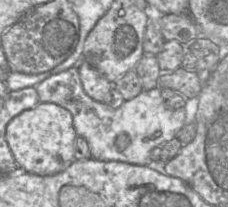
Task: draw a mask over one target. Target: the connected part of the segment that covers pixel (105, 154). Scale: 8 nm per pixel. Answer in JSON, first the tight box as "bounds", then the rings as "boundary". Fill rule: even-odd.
{"bounds":[34,67,192,165],"boundary":[[[77,67],[52,75],[34,88],[40,102],[54,103],[72,114],[76,134],[87,141],[91,157],[99,161],[149,165],[152,161],[151,151],[175,139],[179,131],[192,122],[189,101],[185,108],[171,109],[165,104],[160,87],[143,90],[135,98],[125,100],[117,109],[95,101],[84,91]],[[120,134],[128,134],[130,137],[130,144],[123,151],[119,151],[115,146],[115,140]]]}

